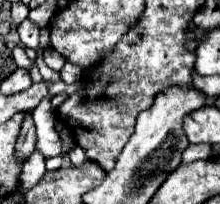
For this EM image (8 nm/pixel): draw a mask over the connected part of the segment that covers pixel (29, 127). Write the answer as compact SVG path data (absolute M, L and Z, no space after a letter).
M25 114L23 128L21 128L21 134L17 138L17 156L19 158L29 158L29 154L35 150L35 142L37 142L35 122L33 122L31 114Z

